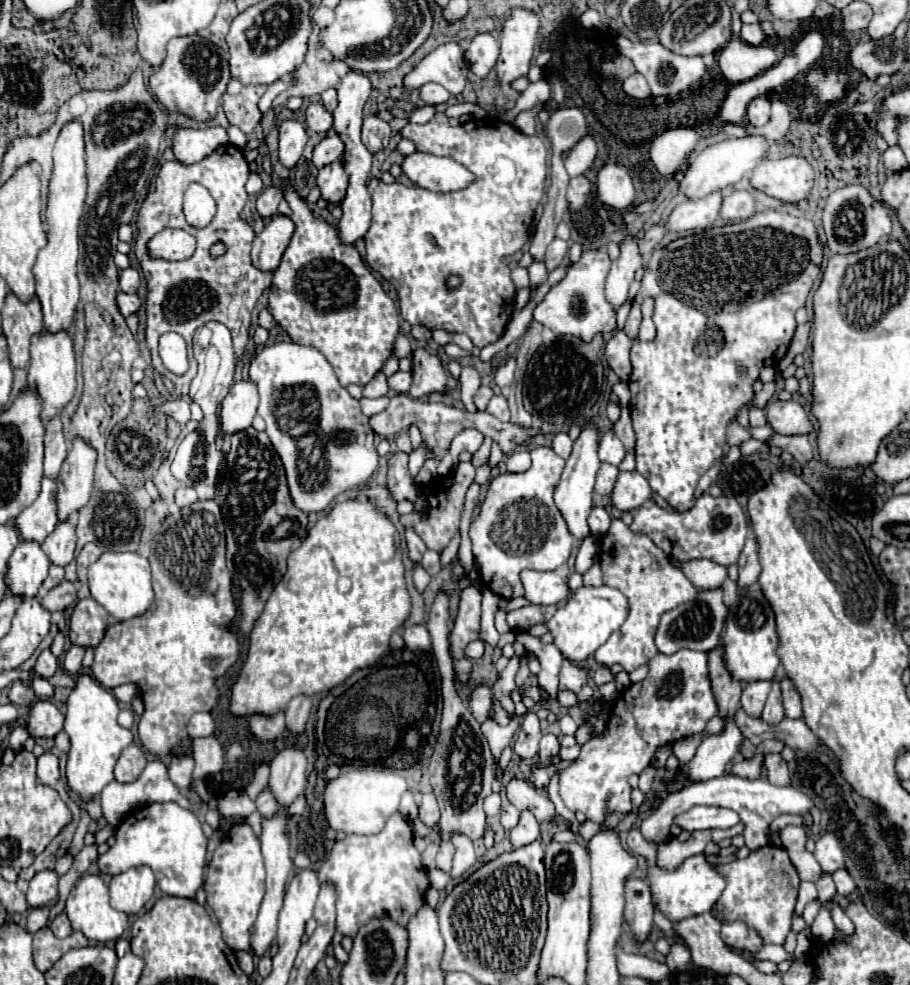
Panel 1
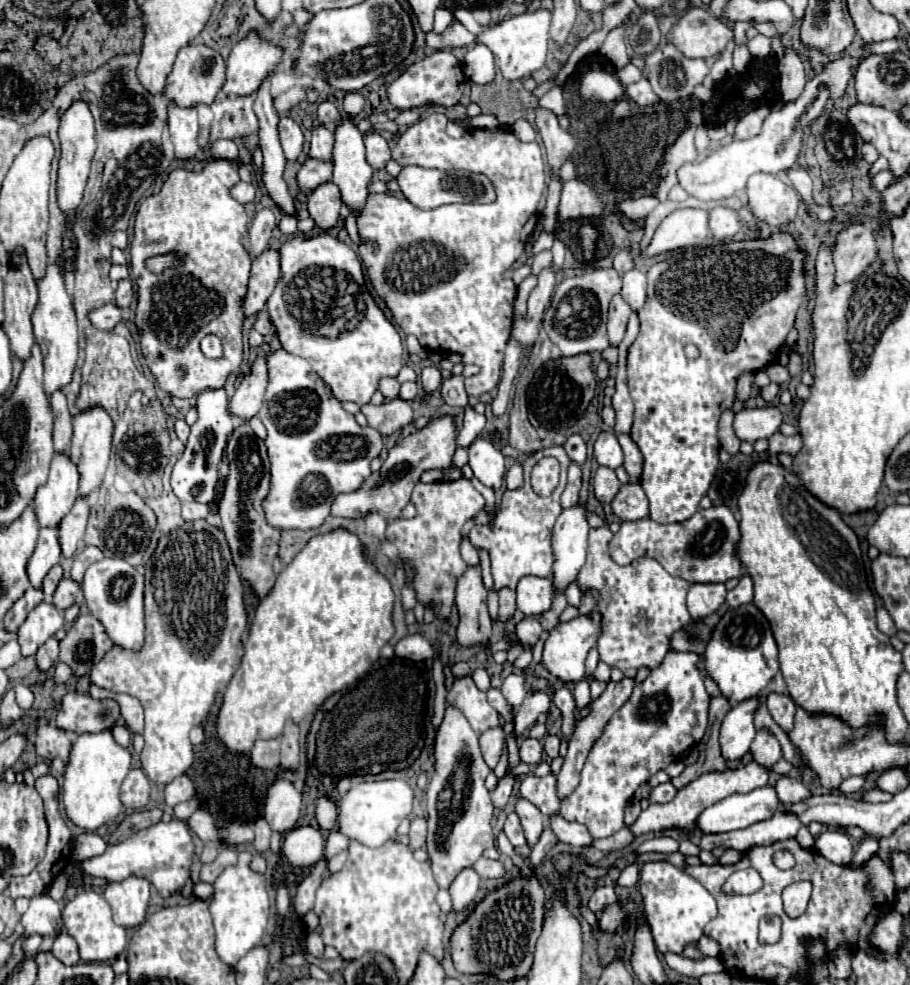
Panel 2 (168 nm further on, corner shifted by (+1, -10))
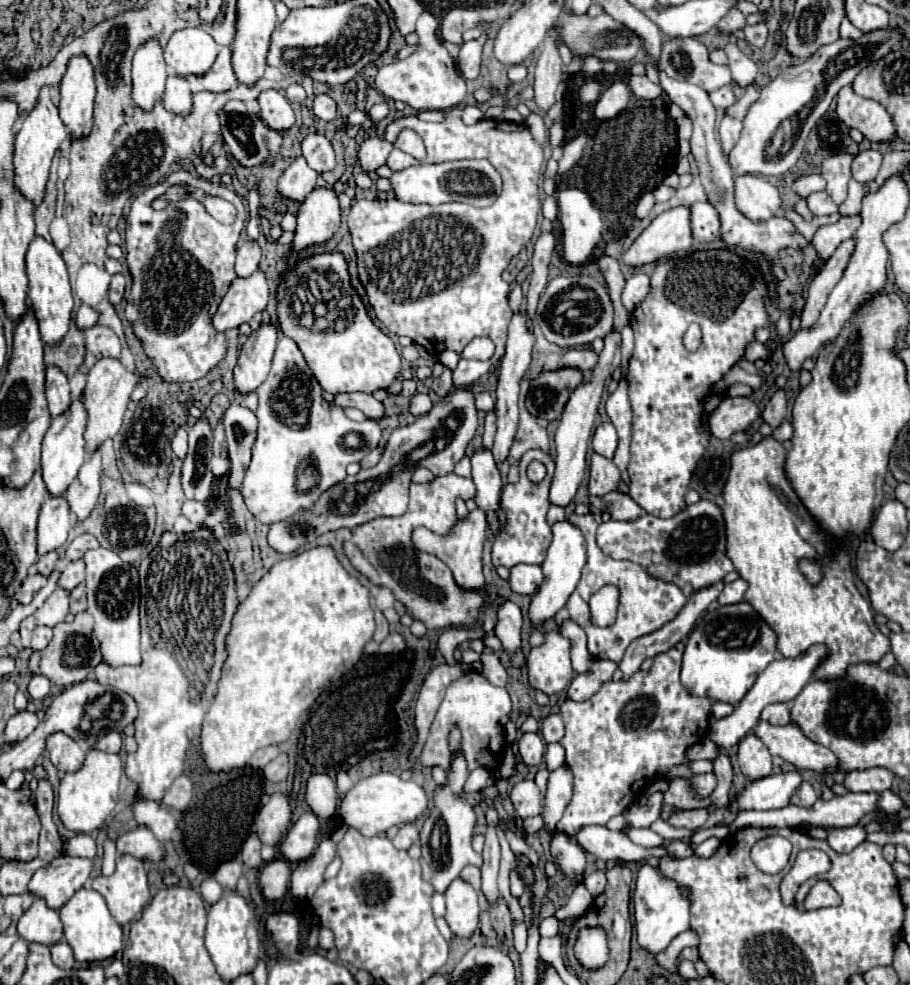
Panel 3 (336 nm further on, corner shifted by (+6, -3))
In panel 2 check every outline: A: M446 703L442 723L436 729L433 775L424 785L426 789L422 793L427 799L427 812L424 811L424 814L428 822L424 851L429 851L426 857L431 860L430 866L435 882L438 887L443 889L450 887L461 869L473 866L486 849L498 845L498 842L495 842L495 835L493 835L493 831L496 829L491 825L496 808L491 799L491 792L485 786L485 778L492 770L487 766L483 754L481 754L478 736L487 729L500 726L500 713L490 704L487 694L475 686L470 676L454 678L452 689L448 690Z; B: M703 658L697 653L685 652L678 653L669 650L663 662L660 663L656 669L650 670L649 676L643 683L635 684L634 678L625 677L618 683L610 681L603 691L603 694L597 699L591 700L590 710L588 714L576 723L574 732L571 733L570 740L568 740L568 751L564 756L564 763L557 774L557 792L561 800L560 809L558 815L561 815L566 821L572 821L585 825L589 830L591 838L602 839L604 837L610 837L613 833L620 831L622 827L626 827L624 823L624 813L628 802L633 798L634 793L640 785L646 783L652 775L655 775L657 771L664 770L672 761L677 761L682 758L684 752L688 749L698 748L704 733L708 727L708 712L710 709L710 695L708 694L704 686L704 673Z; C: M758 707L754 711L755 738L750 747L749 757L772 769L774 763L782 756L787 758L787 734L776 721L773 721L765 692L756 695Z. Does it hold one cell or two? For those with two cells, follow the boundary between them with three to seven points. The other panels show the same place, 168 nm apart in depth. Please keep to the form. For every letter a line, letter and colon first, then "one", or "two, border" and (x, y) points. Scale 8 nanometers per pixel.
A: two, border (447, 704), (450, 702), (455, 705), (478, 735)
B: two, border (635, 684), (629, 697), (610, 717), (590, 748), (576, 786), (561, 800)
C: two, border (756, 730), (768, 729), (772, 732), (779, 741), (782, 755)

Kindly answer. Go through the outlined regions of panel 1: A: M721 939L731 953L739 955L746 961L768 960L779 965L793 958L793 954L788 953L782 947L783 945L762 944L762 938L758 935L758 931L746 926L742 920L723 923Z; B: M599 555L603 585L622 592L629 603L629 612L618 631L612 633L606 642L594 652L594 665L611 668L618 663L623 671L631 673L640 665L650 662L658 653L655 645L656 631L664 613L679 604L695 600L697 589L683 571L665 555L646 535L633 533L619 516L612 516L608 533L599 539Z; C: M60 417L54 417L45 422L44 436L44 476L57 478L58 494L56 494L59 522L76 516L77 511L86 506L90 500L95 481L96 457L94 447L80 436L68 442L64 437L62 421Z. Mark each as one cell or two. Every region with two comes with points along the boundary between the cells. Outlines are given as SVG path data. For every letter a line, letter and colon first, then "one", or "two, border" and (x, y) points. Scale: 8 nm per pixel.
A: two, border (762, 944), (758, 950), (750, 950), (733, 945), (728, 946)
B: one
C: two, border (70, 442), (68, 452), (61, 464), (57, 477)

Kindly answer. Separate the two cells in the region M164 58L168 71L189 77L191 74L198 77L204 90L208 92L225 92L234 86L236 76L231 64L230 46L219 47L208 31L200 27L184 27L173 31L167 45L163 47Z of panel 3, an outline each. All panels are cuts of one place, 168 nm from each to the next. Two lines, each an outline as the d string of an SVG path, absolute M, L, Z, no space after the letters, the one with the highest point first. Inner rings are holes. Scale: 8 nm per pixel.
M184 27L173 31L167 45L163 47L168 71L189 77L191 74L206 74L219 54L219 45L208 31L200 27Z
M230 46L221 47L210 70L206 74L201 74L197 77L204 90L229 93L228 90L236 82L236 76L234 76L234 69L231 64Z

